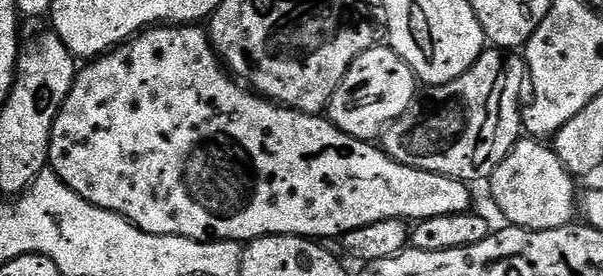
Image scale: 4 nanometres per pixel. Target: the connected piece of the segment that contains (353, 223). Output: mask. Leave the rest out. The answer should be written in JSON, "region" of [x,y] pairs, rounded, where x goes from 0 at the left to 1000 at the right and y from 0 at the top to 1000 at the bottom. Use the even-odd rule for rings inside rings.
{"region":[[[255,91],[227,123],[221,141],[199,170],[163,203],[144,225],[123,283],[119,322],[86,453],[83,500],[81,616],[90,620],[139,728],[159,743],[166,757],[179,757],[186,772],[202,779],[214,808],[224,808],[235,837],[254,851],[297,851],[307,866],[350,877],[357,866],[378,866],[385,880],[410,884],[416,866],[434,866],[441,851],[499,851],[504,866],[539,873],[561,866],[584,830],[597,830],[604,815],[624,815],[624,801],[638,793],[670,793],[698,801],[716,786],[761,779],[779,764],[781,681],[763,649],[741,634],[725,634],[715,620],[698,620],[677,598],[663,598],[657,580],[645,576],[632,529],[605,504],[587,504],[570,482],[546,428],[532,413],[506,417],[486,388],[471,388],[434,355],[433,344],[398,308],[355,188],[348,159],[347,123],[328,91]]]}

